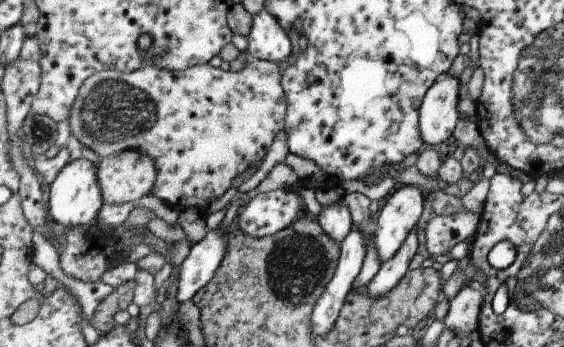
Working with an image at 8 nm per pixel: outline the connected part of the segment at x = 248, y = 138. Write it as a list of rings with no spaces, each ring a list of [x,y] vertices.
[[[147,34],[140,36],[140,48],[145,51],[145,60],[138,70],[132,72],[122,72],[116,69],[103,70],[87,78],[87,81],[80,87],[79,98],[71,110],[71,117],[68,120],[72,128],[71,136],[79,138],[89,149],[95,150],[103,157],[119,155],[128,149],[136,149],[150,155],[157,162],[157,169],[159,170],[159,180],[153,195],[179,212],[187,208],[197,208],[206,213],[206,210],[214,202],[218,202],[234,186],[234,180],[242,172],[246,172],[248,168],[256,166],[258,162],[262,162],[266,158],[266,154],[270,152],[276,137],[279,136],[281,131],[286,130],[288,101],[287,94],[283,89],[283,83],[281,82],[280,66],[272,61],[250,58],[246,66],[236,72],[214,68],[210,64],[196,65],[182,72],[168,71],[167,69],[160,68],[157,61],[147,54],[151,41]]]

